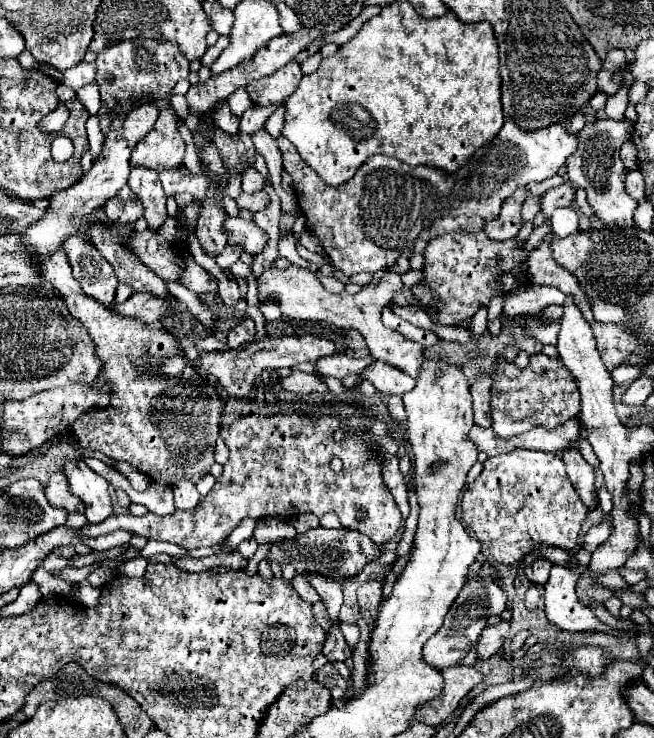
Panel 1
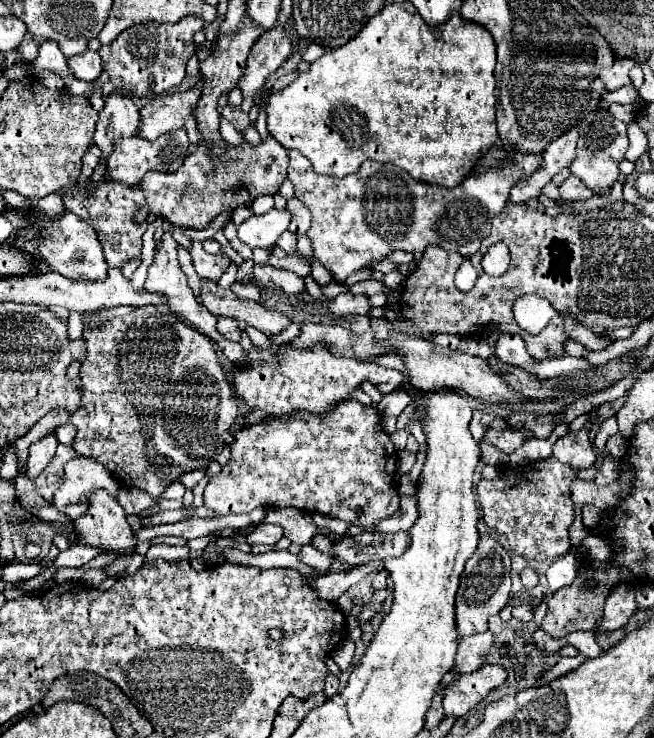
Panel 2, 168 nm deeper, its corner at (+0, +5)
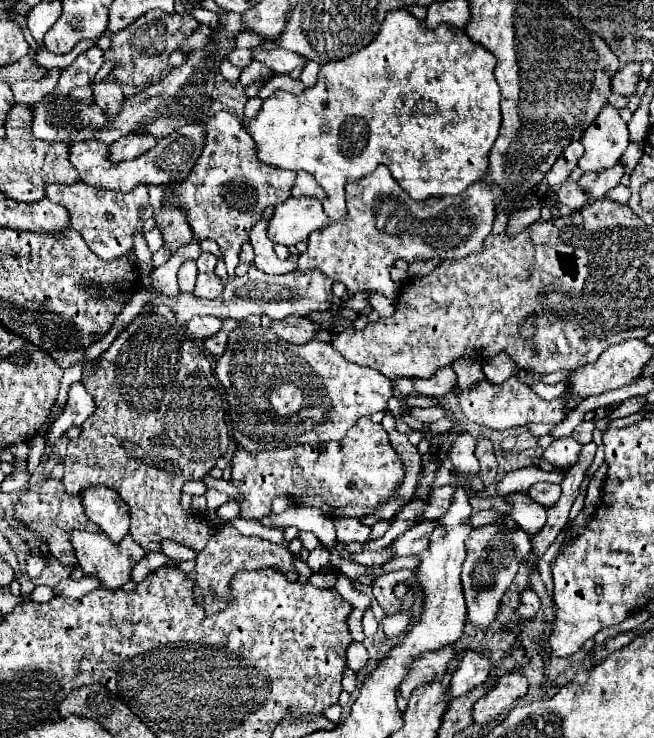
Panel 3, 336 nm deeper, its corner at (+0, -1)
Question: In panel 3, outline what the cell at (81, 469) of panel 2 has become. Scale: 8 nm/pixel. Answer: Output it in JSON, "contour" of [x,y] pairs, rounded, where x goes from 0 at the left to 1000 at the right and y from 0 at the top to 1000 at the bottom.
{"contour":[[[138,657],[122,665],[122,673],[138,706],[144,706],[174,736],[196,722],[196,687],[174,663],[162,657]]]}

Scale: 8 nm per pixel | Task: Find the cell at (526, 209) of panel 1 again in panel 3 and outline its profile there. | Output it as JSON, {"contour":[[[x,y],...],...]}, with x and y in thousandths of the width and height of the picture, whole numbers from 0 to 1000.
{"contour":[[[865,245],[856,256],[853,256],[853,272],[865,280],[872,280],[875,286],[884,286],[890,283],[896,275],[899,275],[899,267],[884,256],[881,248],[872,248]]]}

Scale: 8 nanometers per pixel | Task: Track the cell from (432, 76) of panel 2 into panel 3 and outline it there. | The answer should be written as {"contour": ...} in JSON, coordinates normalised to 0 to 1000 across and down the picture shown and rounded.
{"contour":[[[602,12],[587,26],[587,31],[584,31],[572,58],[566,58],[566,64],[557,64],[554,69],[547,69],[547,72],[541,72],[541,75],[535,75],[535,77],[529,77],[529,80],[523,80],[517,85],[492,88],[489,99],[486,99],[486,112],[480,118],[465,121],[456,129],[437,126],[431,121],[419,123],[401,140],[394,159],[388,164],[382,164],[376,178],[388,186],[391,202],[394,202],[394,215],[401,221],[431,226],[431,229],[446,229],[446,232],[465,229],[465,232],[471,232],[471,234],[477,234],[483,240],[483,245],[502,262],[502,270],[495,272],[495,286],[498,286],[498,291],[505,297],[520,297],[529,289],[526,251],[566,237],[575,229],[578,221],[587,221],[596,229],[599,240],[636,272],[654,270],[654,267],[700,264],[716,251],[722,251],[725,245],[734,245],[743,237],[743,232],[746,232],[746,207],[749,207],[749,202],[752,202],[752,196],[755,196],[755,191],[761,186],[761,175],[765,175],[765,121],[761,121],[761,112],[755,107],[755,91],[758,91],[755,75],[749,75],[749,69],[743,69],[734,58],[725,58],[709,42],[700,42],[700,37],[682,37],[682,31],[676,31],[661,42],[642,26],[636,26],[630,18],[624,18],[621,12]]]}

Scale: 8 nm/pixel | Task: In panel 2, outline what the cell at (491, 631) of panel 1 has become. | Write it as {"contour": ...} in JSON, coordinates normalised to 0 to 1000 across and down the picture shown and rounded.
{"contour":[[[749,855],[706,863],[706,869],[700,871],[691,909],[697,915],[706,915],[706,912],[722,912],[737,901],[743,901],[743,885],[749,882],[752,869],[755,869],[755,860]]]}

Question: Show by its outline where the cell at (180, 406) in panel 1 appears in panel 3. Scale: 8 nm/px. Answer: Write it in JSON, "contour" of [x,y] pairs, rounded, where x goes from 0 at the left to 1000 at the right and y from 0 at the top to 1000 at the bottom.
{"contour":[[[226,424],[190,446],[171,470],[153,481],[141,497],[141,508],[125,514],[138,530],[147,557],[125,573],[119,595],[107,598],[98,622],[95,657],[104,671],[116,671],[125,660],[159,654],[171,660],[199,687],[199,725],[208,736],[245,736],[263,730],[300,747],[309,747],[327,725],[327,714],[309,706],[309,698],[294,698],[275,687],[275,663],[287,649],[306,649],[330,633],[330,625],[352,603],[346,573],[346,527],[327,514],[327,486],[315,473],[287,459],[278,438]]]}

